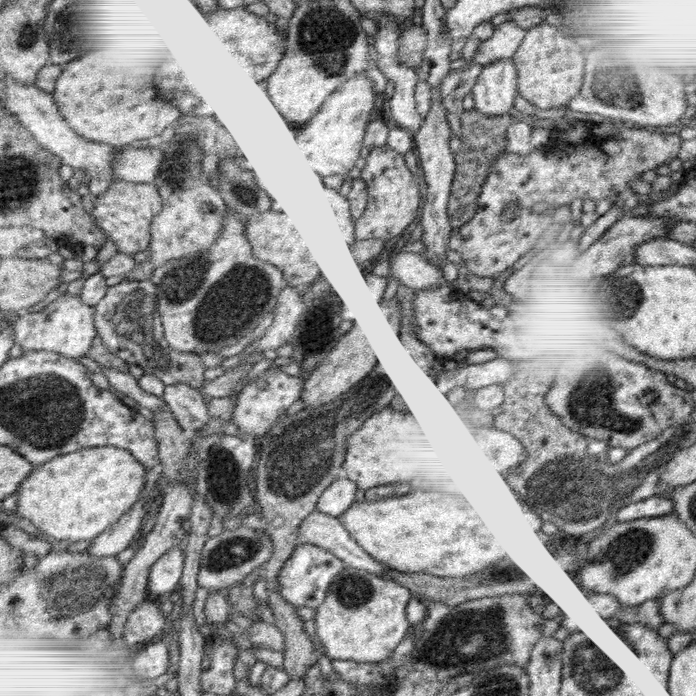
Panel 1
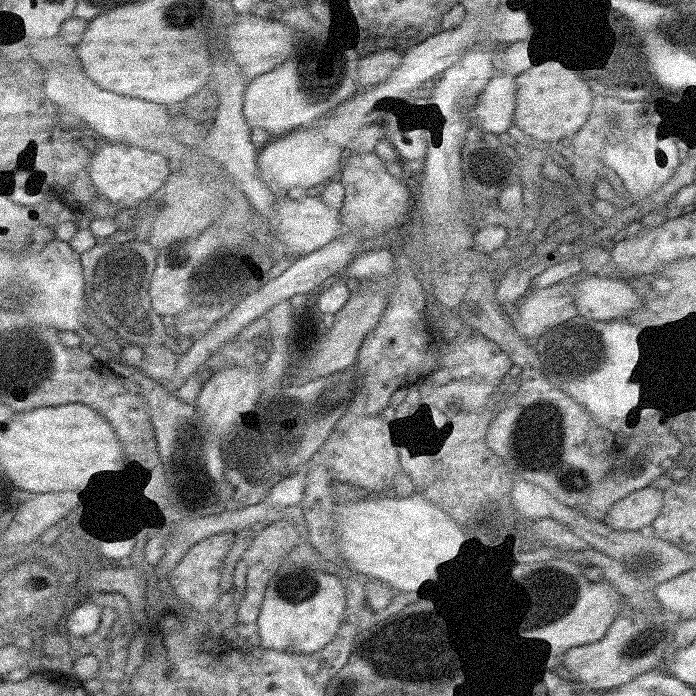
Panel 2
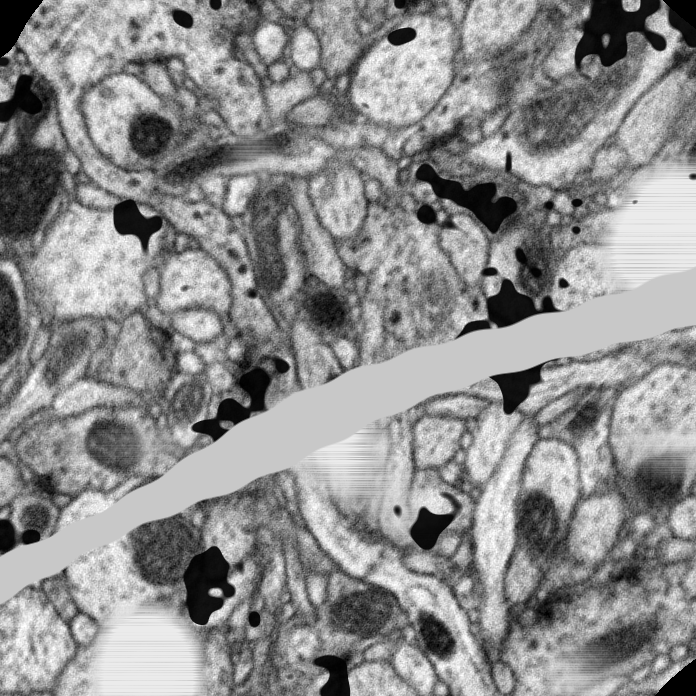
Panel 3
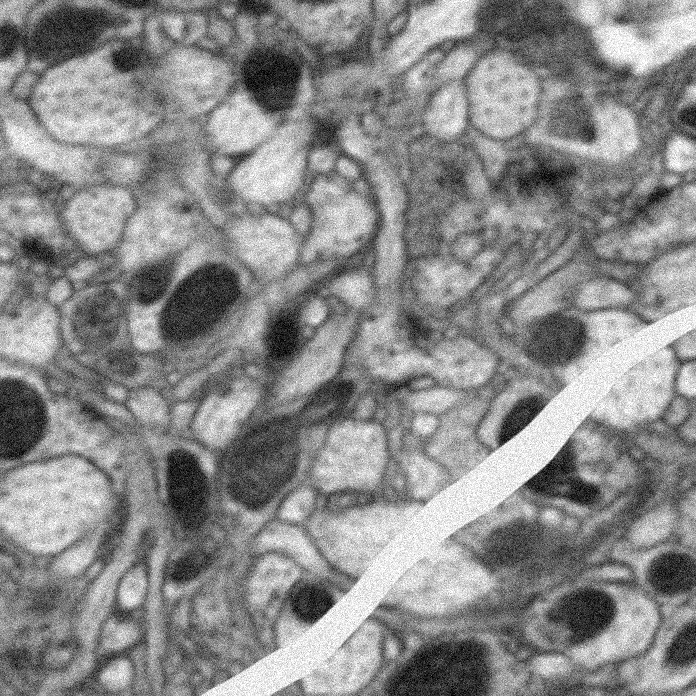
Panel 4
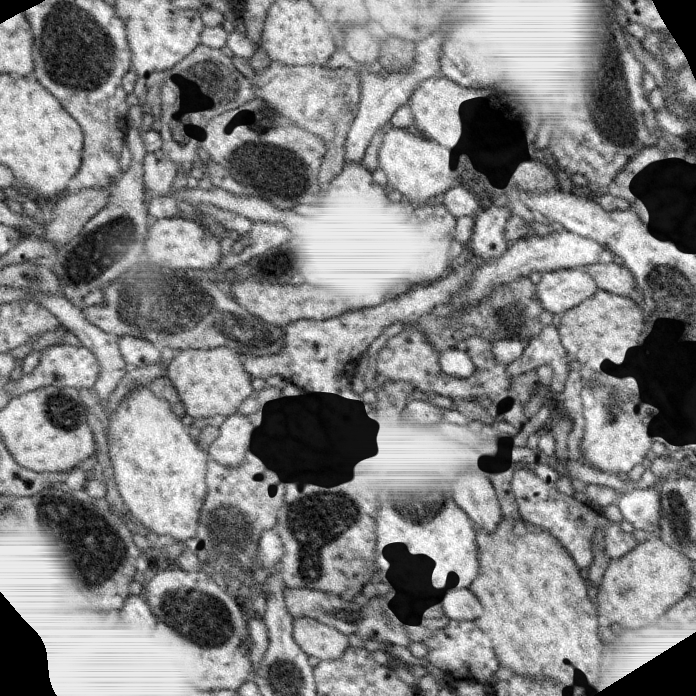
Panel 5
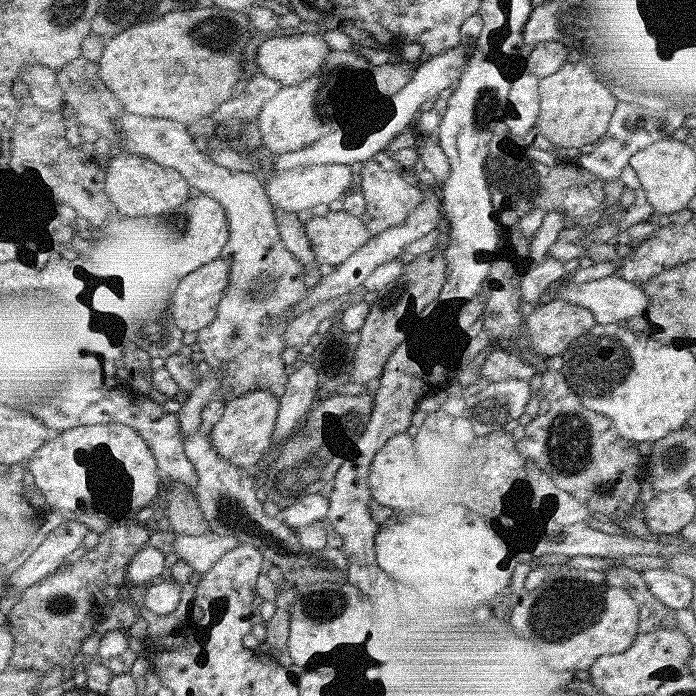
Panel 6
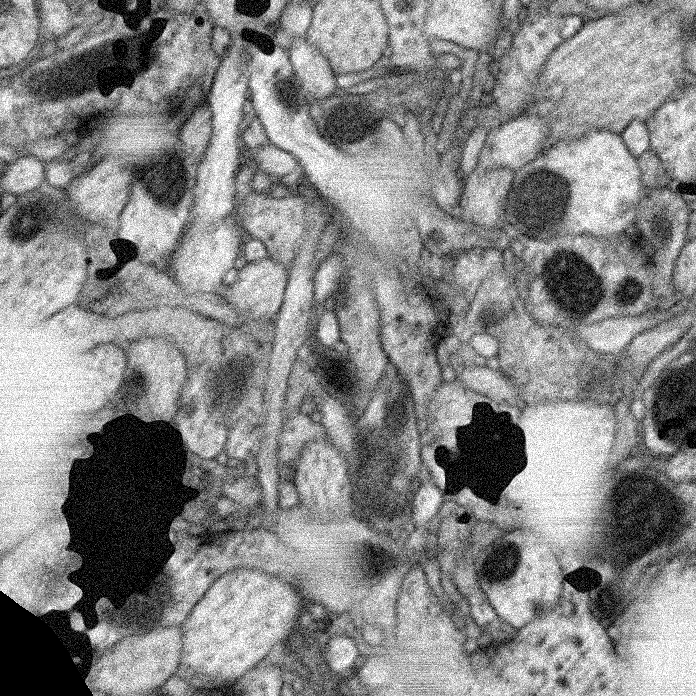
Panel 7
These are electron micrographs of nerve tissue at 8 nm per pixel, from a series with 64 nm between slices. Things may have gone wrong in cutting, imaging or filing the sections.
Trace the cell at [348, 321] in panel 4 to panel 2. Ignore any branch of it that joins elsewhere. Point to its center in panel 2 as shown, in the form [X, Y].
[368, 303]

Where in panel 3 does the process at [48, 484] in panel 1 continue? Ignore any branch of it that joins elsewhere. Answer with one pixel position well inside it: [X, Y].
[398, 80]

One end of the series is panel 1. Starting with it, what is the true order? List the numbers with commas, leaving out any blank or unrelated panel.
1, 4, 5, 2, 7, 6, 3

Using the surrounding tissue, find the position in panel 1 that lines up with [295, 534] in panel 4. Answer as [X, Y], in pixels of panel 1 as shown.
[335, 527]

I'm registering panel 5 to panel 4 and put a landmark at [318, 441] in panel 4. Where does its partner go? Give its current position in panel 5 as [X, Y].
[208, 341]

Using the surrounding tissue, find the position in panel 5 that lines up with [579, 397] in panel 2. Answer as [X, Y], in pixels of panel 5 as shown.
[380, 529]

